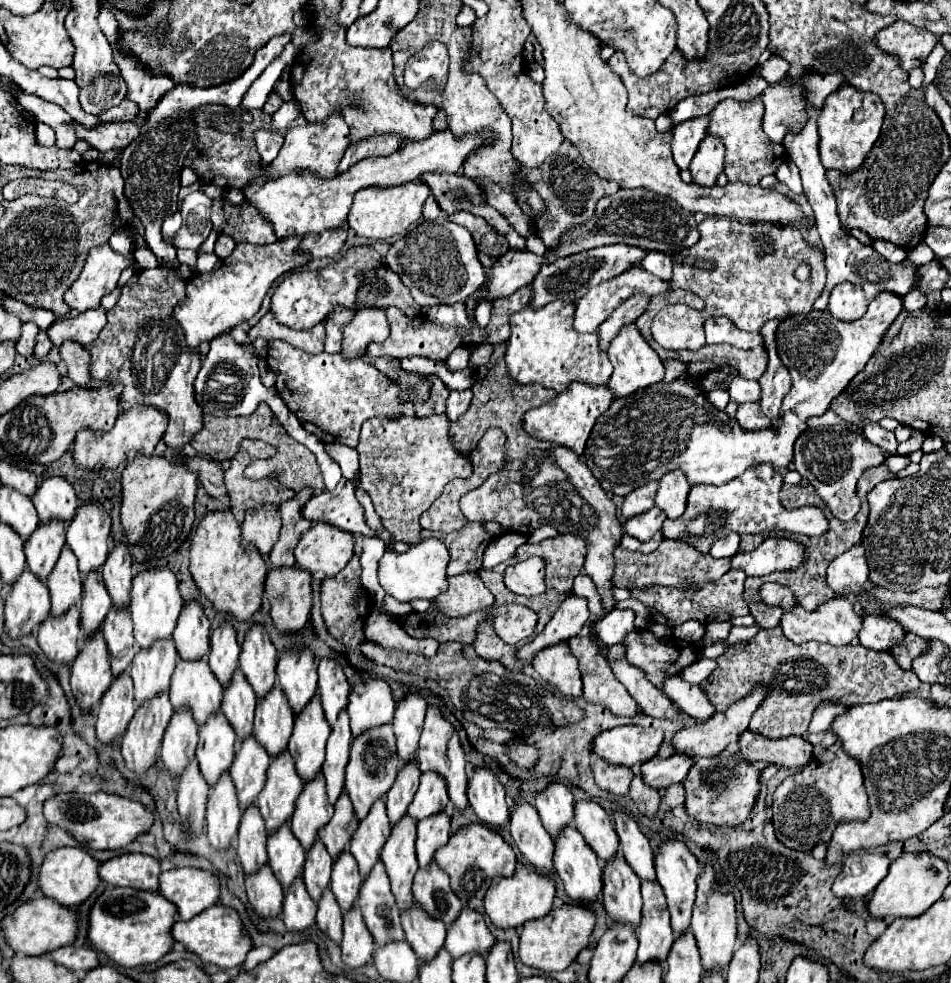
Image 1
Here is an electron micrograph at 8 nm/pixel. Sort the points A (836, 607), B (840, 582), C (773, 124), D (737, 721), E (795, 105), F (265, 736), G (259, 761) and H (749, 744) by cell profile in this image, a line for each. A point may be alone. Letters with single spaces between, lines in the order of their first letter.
A
B
C E
D
F
G
H

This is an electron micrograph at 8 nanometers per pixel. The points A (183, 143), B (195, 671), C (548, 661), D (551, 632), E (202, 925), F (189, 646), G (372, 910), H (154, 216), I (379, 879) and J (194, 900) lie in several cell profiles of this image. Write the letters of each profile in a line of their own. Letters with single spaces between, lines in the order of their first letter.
A H
B
C
D
E
F
G I
J

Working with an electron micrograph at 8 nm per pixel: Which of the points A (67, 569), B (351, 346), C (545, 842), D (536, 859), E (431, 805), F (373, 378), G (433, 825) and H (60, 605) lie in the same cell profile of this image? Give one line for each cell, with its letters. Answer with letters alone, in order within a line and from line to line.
A H
B
C D
E
F
G

